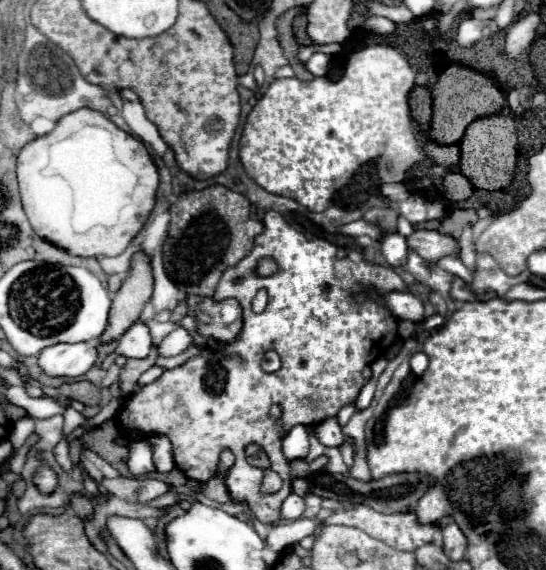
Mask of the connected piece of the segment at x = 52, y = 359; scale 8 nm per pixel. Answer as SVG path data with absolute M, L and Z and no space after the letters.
M94 342L78 344L54 344L40 352L38 366L48 376L76 378L86 374L98 362L98 350Z

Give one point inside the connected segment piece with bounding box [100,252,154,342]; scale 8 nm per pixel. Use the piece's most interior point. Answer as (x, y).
(137, 287)

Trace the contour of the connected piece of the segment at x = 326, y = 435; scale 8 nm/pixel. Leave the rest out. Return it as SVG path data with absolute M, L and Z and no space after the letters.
M330 416L330 418L326 418L324 422L320 422L314 434L318 436L318 440L320 440L324 446L340 446L342 440L344 440L336 416Z

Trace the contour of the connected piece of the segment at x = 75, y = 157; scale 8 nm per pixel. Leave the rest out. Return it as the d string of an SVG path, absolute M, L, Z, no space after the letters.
M80 108L62 116L58 120L38 112L30 124L36 134L46 136L28 142L18 154L22 208L42 240L72 256L118 256L154 208L158 170L144 142L120 130L102 112Z

